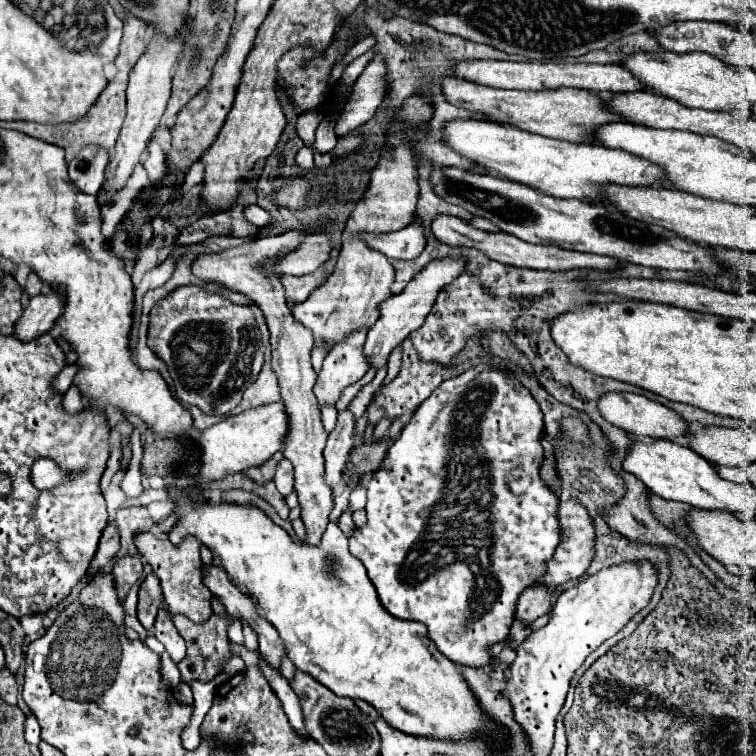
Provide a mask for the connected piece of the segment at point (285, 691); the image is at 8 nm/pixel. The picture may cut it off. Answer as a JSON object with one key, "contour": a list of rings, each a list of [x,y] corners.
{"contour":[[[260,659],[260,669],[264,671],[264,677],[268,679],[270,687],[276,691],[278,699],[282,701],[284,713],[288,715],[288,723],[290,723],[302,737],[310,737],[310,735],[306,733],[306,727],[304,727],[304,715],[302,715],[302,709],[300,709],[298,695],[292,691],[290,683],[284,679],[284,675],[272,675],[272,671],[268,671],[268,667],[264,667],[264,661],[262,661],[262,659]]]}

